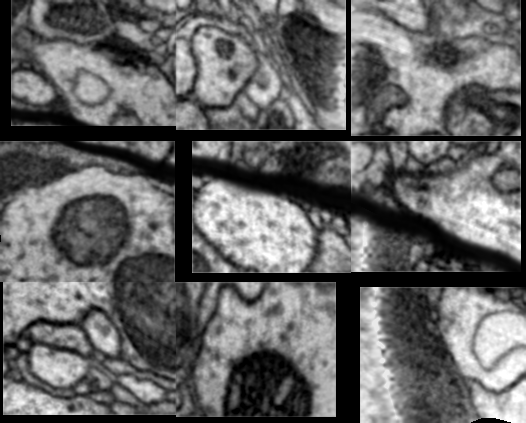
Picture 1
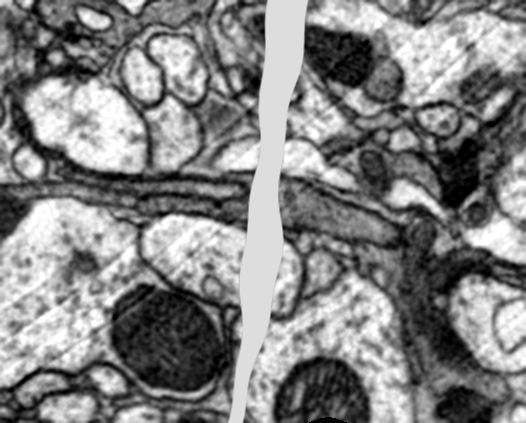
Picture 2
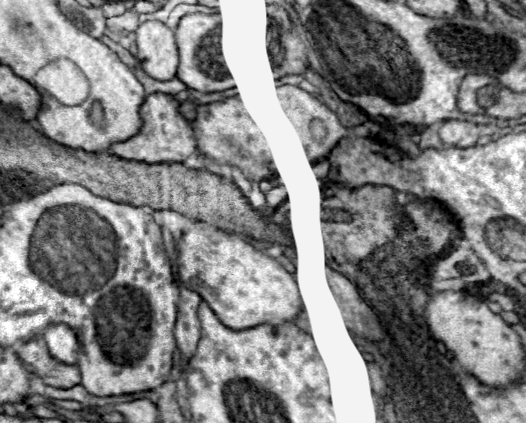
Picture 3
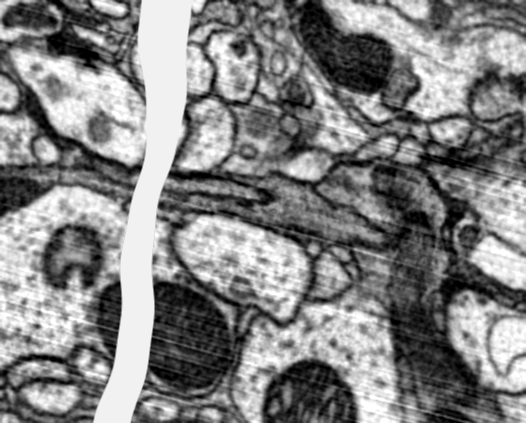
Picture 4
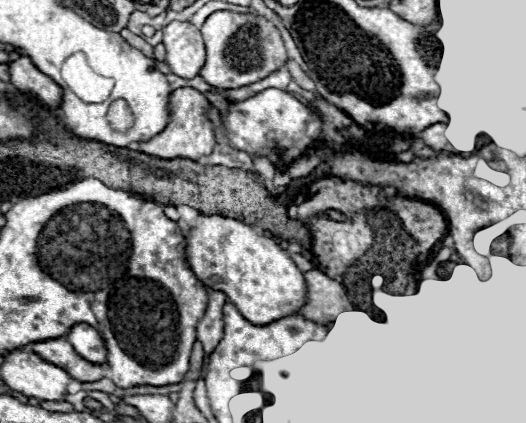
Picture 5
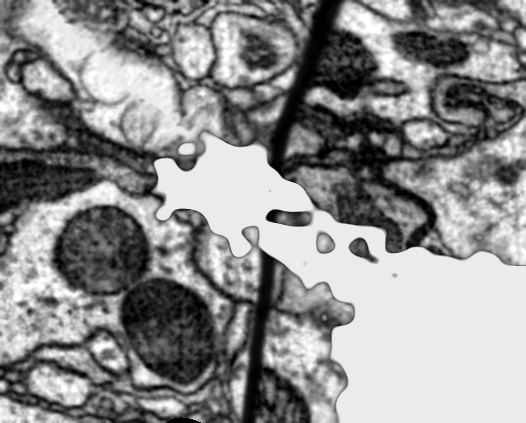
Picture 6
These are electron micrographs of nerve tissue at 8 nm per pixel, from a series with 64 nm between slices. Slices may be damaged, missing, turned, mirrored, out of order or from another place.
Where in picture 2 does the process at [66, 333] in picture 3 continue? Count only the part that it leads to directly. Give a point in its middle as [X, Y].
[108, 381]

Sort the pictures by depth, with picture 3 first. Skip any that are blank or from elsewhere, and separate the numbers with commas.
3, 5, 6, 1, 4, 2

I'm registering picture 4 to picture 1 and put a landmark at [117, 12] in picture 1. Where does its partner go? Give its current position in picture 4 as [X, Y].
[71, 13]

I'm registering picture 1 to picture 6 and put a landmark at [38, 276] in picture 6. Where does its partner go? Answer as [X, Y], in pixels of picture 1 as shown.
[29, 257]

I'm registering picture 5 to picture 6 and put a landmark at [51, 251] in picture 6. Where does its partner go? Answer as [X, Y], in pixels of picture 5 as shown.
[36, 246]

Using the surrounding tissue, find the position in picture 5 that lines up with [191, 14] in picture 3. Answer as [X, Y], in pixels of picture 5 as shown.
[219, 9]

